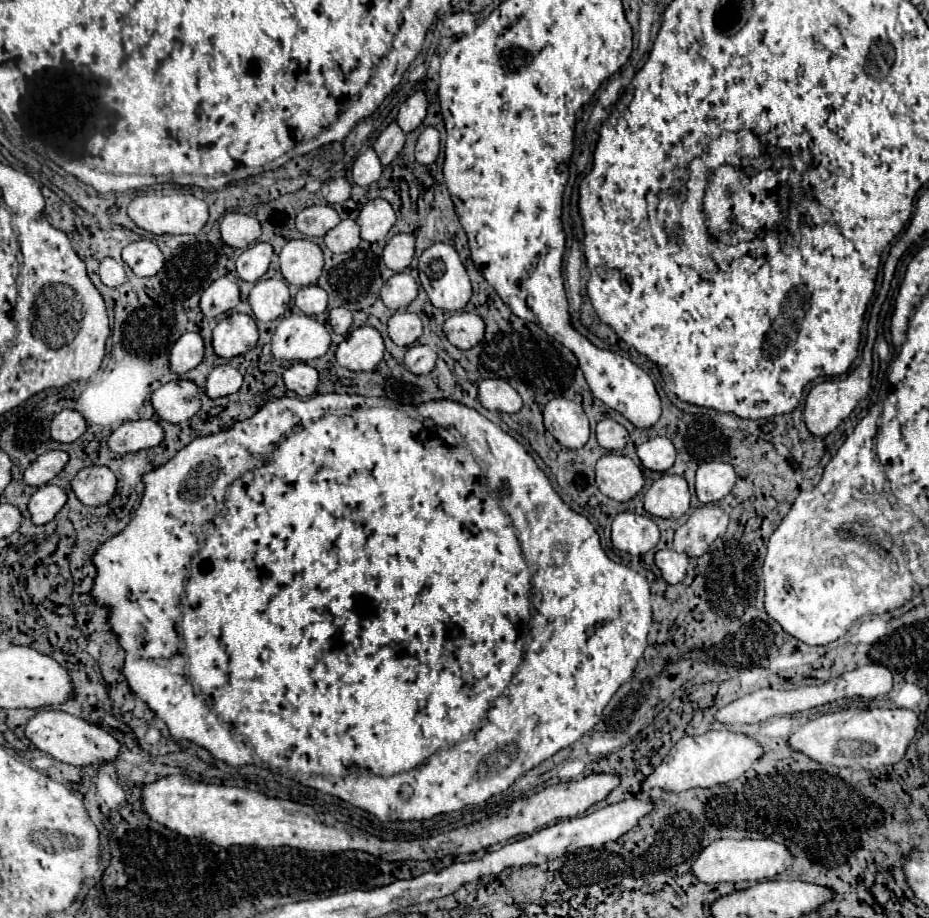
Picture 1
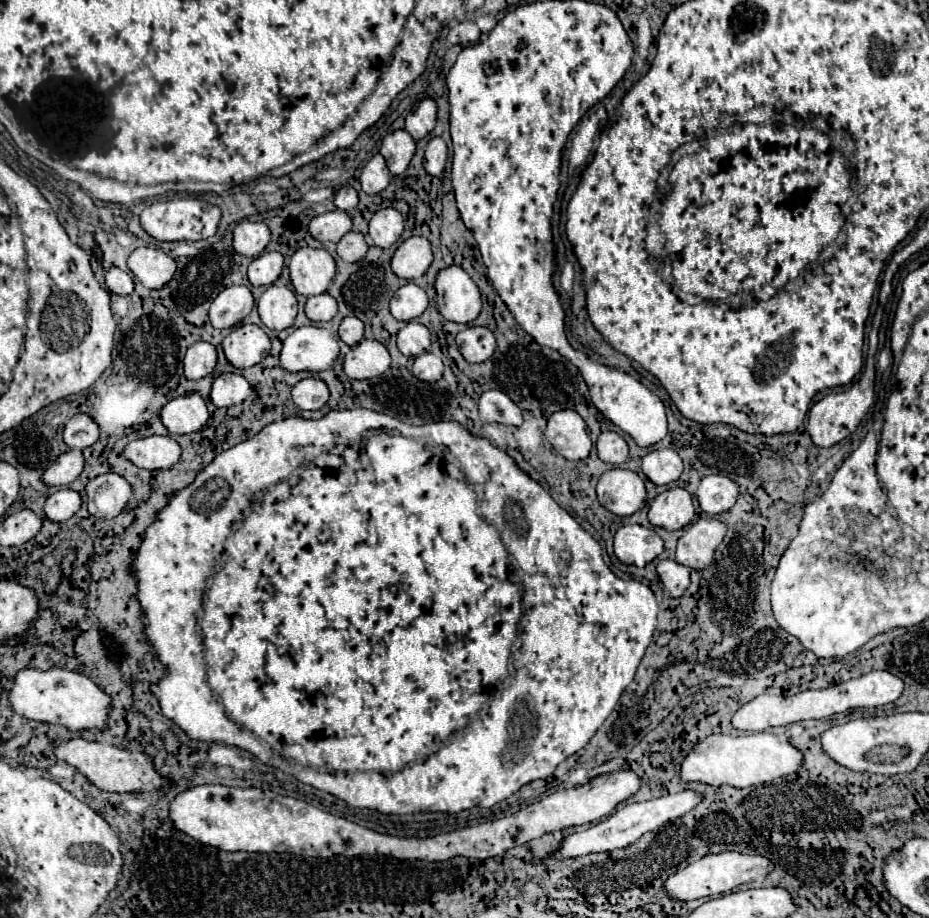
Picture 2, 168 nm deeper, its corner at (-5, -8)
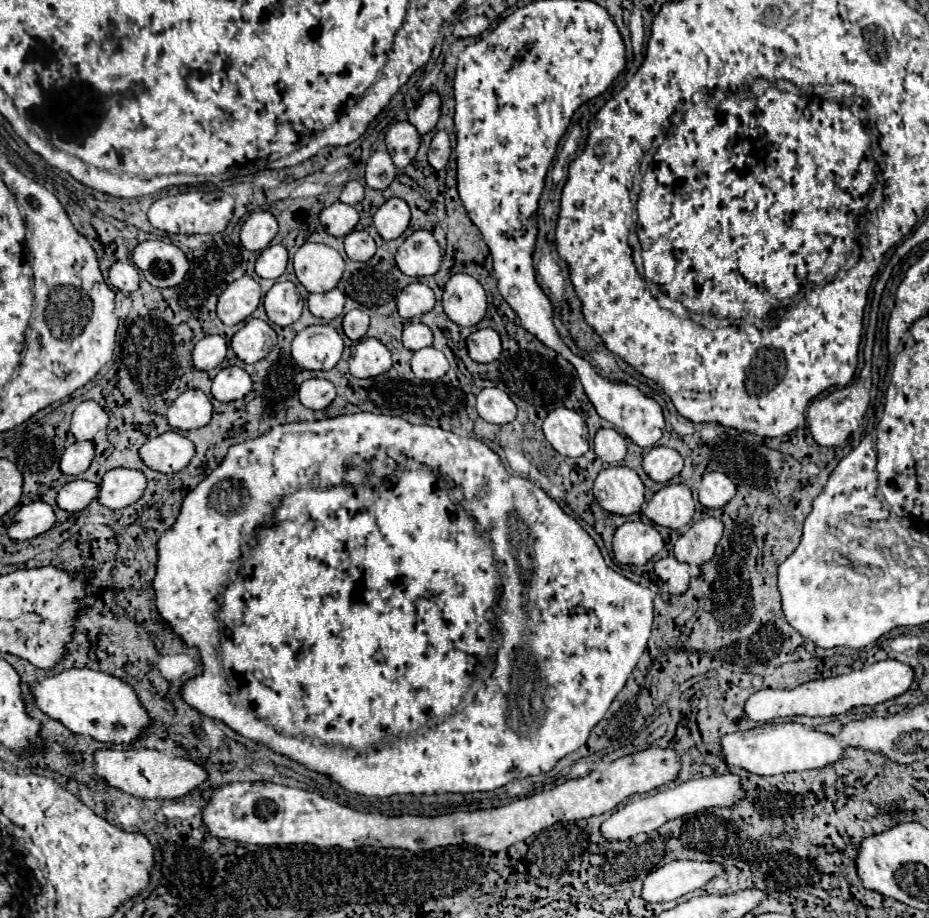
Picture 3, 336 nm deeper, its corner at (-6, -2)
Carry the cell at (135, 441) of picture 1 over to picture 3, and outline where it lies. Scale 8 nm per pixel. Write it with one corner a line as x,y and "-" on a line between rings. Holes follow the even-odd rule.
166,431
140,447
140,457
150,469
170,475
188,467
194,453
196,449
192,441
176,431

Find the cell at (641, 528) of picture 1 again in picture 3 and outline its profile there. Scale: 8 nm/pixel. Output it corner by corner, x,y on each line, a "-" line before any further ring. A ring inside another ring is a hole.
628,521
614,533
614,557
622,565
646,565
662,551
664,541
660,533
642,521

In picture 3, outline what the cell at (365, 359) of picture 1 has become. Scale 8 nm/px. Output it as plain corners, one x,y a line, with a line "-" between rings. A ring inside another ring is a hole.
372,337
362,339
354,347
348,363
350,363
350,373
360,379
376,377
380,373
390,371
390,367
392,367
390,351
378,339
372,339

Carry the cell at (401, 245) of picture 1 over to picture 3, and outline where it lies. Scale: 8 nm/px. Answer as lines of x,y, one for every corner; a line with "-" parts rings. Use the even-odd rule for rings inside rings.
414,231
410,237
406,237
396,253
398,269
410,277
434,275
440,269
440,263
440,245
428,231

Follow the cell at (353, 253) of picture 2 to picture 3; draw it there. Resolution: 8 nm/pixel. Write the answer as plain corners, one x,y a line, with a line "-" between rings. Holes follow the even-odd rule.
366,231
348,233
346,241
344,241
344,247
346,247
346,255
352,261
362,261
362,263
370,261
376,253
376,243

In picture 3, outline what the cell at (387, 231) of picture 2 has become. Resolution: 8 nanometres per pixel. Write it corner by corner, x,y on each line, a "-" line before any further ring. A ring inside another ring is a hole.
388,199
376,213
374,213
374,225
382,239
390,241
400,237
410,223
410,209
404,199

